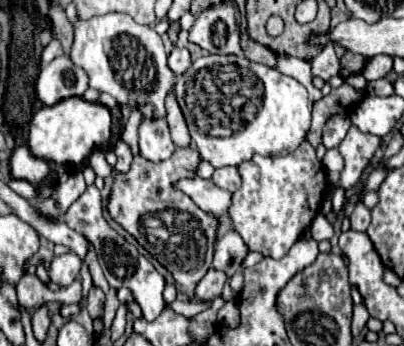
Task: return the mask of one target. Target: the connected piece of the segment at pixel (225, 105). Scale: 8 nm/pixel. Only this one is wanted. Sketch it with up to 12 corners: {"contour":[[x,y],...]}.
{"contour":[[201,56],[175,86],[215,168],[297,150],[305,86],[241,56]]}

